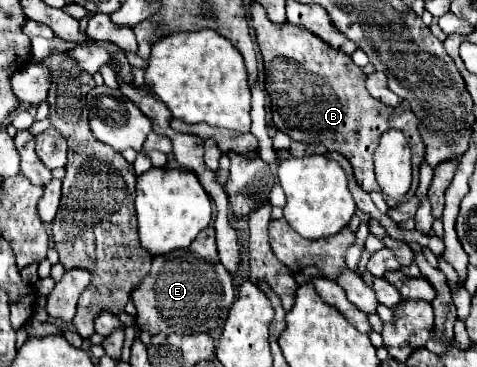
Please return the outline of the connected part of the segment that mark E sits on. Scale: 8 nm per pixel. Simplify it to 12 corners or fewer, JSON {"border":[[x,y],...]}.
{"border":[[207,227],[153,257],[131,291],[137,325],[207,333],[235,301]]}

